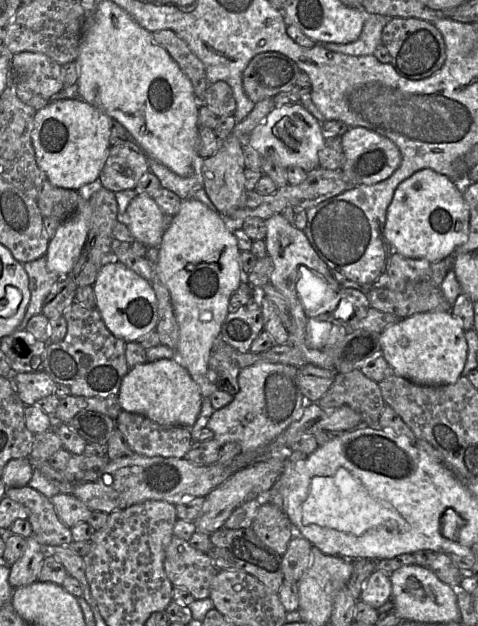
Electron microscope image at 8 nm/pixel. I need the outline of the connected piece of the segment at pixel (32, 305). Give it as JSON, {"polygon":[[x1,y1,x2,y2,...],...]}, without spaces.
{"polygon":[[46,255,23,265,29,279,30,301,24,317,17,329,25,330,28,321,35,315,42,313,46,296,52,286,59,280,59,276,47,269]]}

